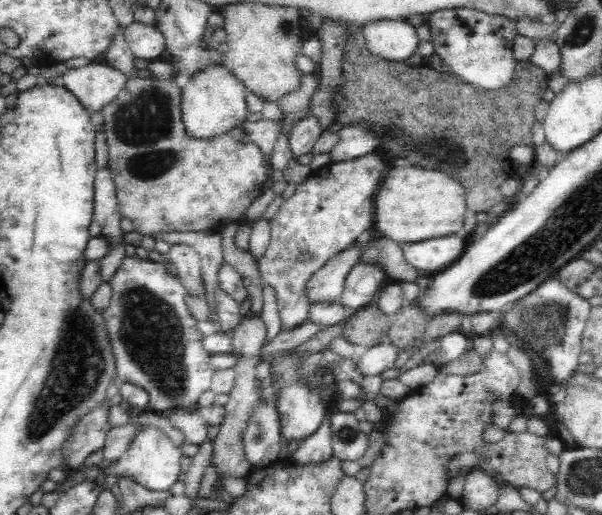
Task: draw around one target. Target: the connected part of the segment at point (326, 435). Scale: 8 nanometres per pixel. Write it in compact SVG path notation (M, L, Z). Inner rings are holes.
M335 412L324 414L320 426L314 434L304 438L298 448L291 454L291 461L298 464L320 464L333 456L331 418Z

